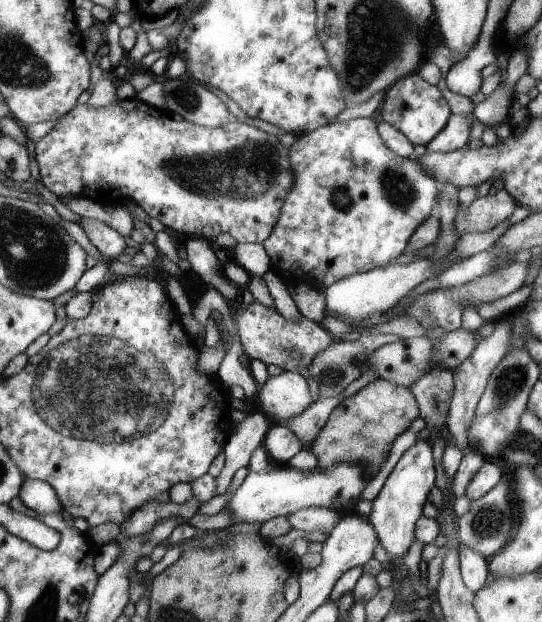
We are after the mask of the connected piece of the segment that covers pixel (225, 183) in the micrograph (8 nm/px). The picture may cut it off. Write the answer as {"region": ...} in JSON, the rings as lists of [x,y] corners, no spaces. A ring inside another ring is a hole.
{"region":[[[137,97],[125,100],[117,99],[110,105],[101,108],[90,107],[87,103],[76,105],[66,115],[63,115],[55,128],[36,142],[35,146],[36,153],[34,157],[39,165],[40,180],[58,197],[86,197],[99,202],[103,206],[122,203],[123,200],[131,198],[140,205],[148,216],[157,218],[159,222],[174,230],[175,233],[203,237],[212,243],[222,232],[229,232],[238,243],[265,242],[274,232],[286,196],[294,186],[294,172],[292,171],[292,162],[290,160],[289,142],[282,143],[278,135],[266,133],[253,125],[248,125],[236,119],[232,119],[231,122],[227,122],[222,127],[217,128],[202,127],[185,119],[177,121],[165,110],[149,105]]]}

